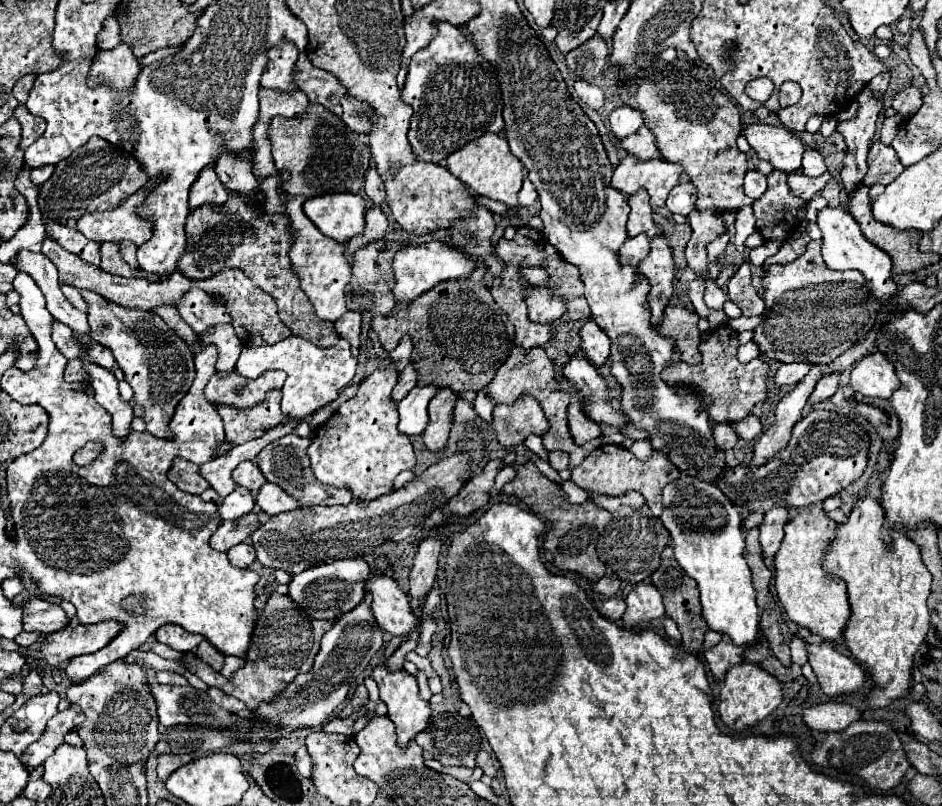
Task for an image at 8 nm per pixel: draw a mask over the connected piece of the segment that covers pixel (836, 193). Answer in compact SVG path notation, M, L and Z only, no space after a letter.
M830 179L826 183L826 189L822 189L822 195L828 199L830 207L838 207L840 205L840 185L836 179Z

